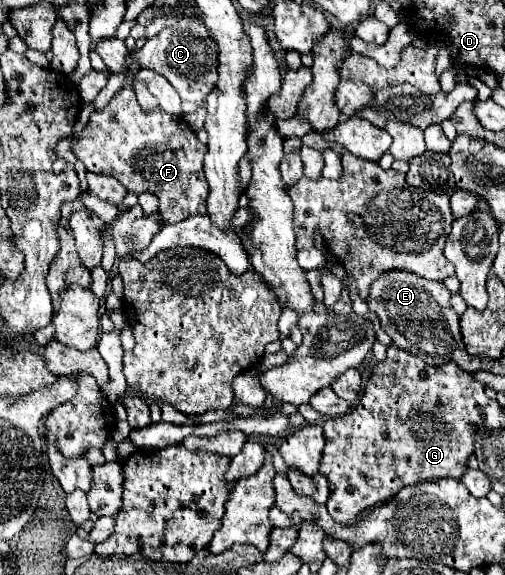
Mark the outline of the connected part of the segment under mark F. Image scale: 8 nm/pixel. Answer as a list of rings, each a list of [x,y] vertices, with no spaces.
[[[132,88],[120,90],[104,110],[92,112],[90,122],[86,124],[82,134],[78,134],[78,158],[84,162],[86,170],[116,178],[128,192],[156,194],[160,200],[160,216],[162,222],[166,224],[180,222],[194,214],[206,214],[208,182],[204,178],[204,162],[202,162],[206,152],[208,152],[206,144],[202,144],[196,138],[192,128],[180,116],[170,116],[162,110],[142,112]]]

